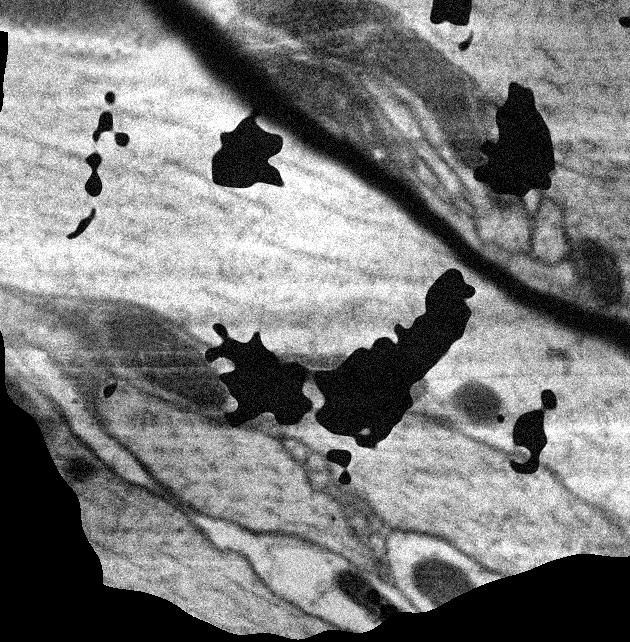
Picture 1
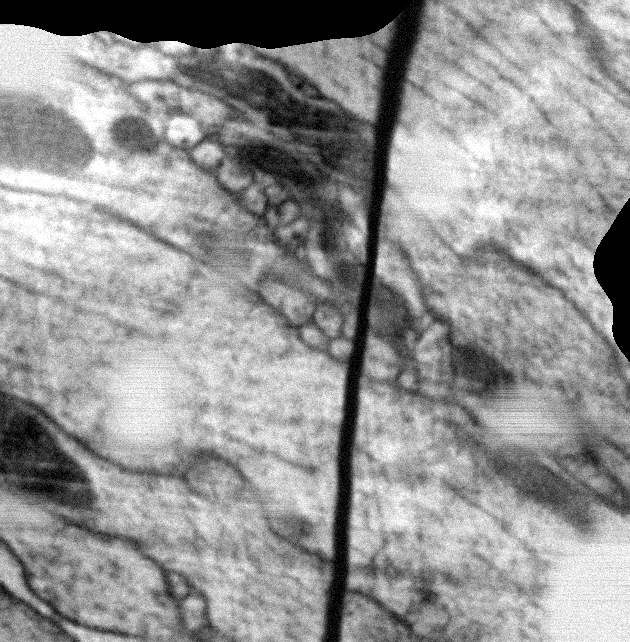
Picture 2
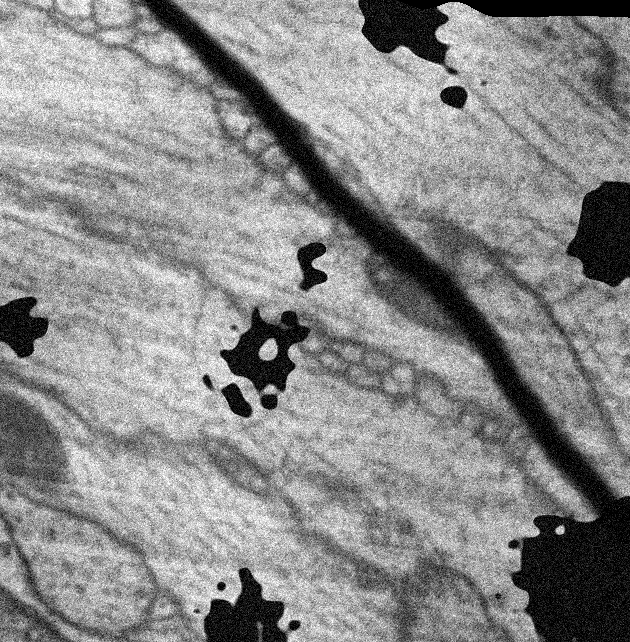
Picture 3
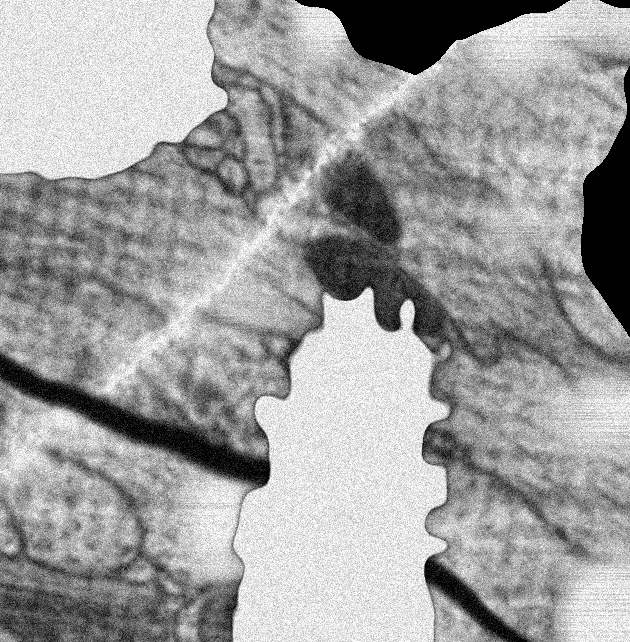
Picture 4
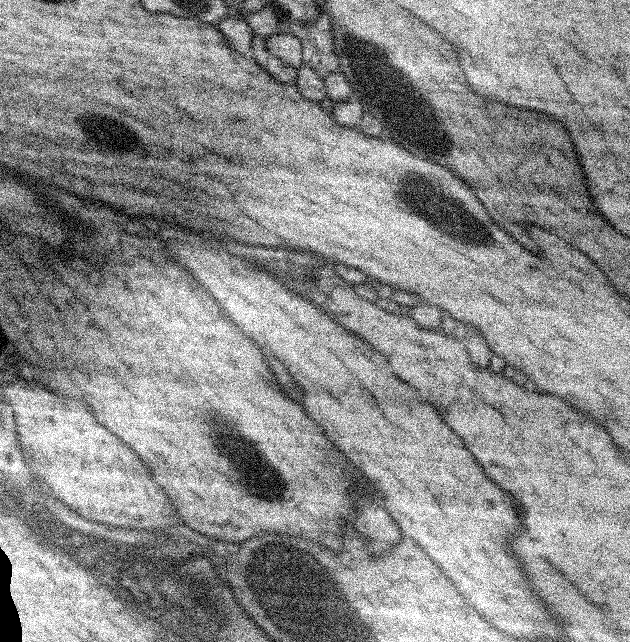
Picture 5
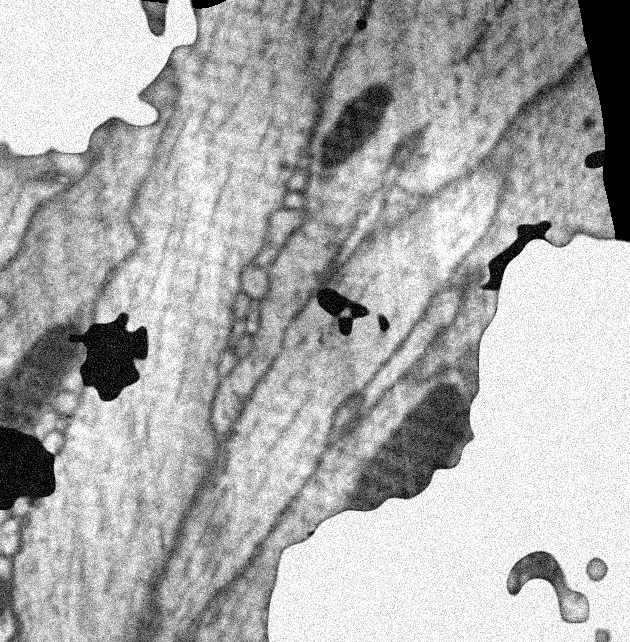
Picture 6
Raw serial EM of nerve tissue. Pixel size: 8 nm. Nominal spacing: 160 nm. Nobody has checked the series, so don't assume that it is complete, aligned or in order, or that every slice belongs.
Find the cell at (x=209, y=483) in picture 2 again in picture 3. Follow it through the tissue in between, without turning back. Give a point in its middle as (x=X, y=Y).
(x=242, y=471)

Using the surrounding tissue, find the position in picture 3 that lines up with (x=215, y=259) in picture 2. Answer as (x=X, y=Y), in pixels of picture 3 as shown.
(x=240, y=266)

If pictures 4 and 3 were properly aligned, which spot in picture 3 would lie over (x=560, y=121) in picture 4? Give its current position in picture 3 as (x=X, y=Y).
(x=577, y=175)

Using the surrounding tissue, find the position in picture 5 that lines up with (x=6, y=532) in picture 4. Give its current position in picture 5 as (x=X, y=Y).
(x=61, y=501)

